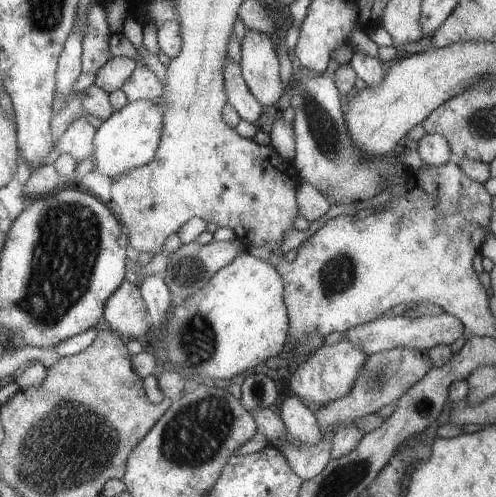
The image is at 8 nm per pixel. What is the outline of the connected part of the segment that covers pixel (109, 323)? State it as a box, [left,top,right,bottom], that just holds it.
[101,280,151,341]

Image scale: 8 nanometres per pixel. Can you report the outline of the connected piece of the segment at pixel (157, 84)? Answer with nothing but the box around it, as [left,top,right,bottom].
[119,66,164,103]

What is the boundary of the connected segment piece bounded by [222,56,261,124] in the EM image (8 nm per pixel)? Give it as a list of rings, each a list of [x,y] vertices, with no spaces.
[[[227,56],[224,60],[222,75],[227,109],[237,112],[241,119],[257,124],[261,106],[249,92],[242,77],[240,64],[230,61]]]

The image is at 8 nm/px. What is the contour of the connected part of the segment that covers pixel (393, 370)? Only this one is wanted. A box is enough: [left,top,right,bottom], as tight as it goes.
[313,347,429,458]

